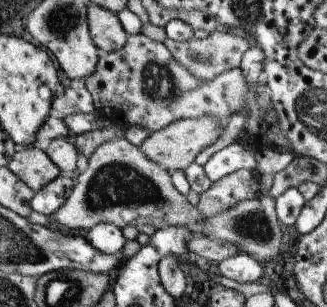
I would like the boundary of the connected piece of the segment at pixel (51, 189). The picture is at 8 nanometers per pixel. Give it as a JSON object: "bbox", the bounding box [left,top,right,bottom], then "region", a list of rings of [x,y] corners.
{"bbox":[31,177,74,215],"region":[[[56,177],[52,182],[35,192],[31,200],[31,210],[43,215],[55,213],[67,200],[72,192],[74,179]]]}

